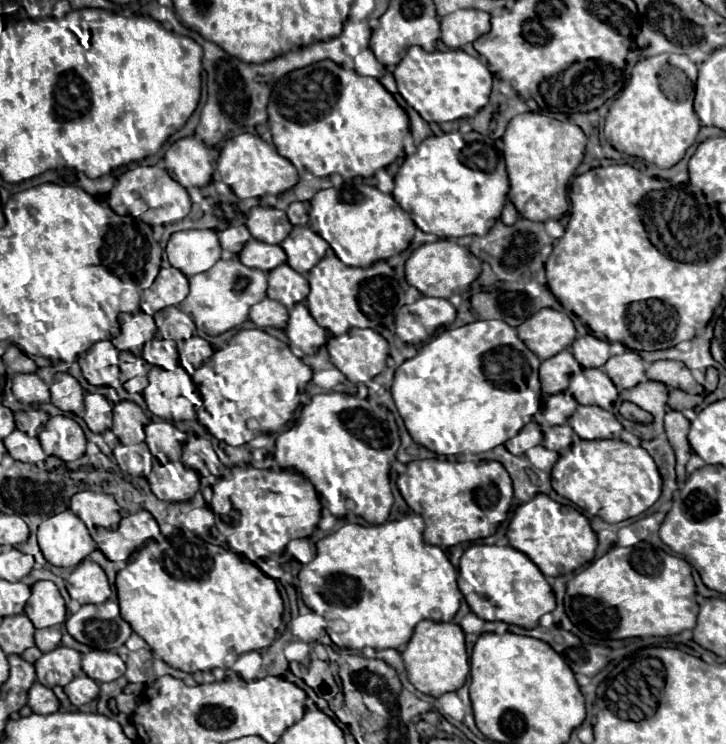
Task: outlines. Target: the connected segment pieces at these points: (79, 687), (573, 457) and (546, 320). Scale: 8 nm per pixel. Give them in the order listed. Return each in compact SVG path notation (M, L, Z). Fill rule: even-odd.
M82 673L80 677L76 677L74 681L70 681L64 687L64 693L68 695L68 699L70 699L72 705L80 707L80 705L86 705L92 699L96 699L98 693L100 693L100 689L98 689L98 683L96 681L92 681L88 675Z
M574 437L570 449L560 455L552 469L552 487L588 515L596 515L606 523L620 523L644 513L658 501L662 479L654 459L642 447L632 447L620 439L584 441Z
M540 309L518 327L518 337L544 361L568 349L576 339L576 329L568 315L556 309Z

